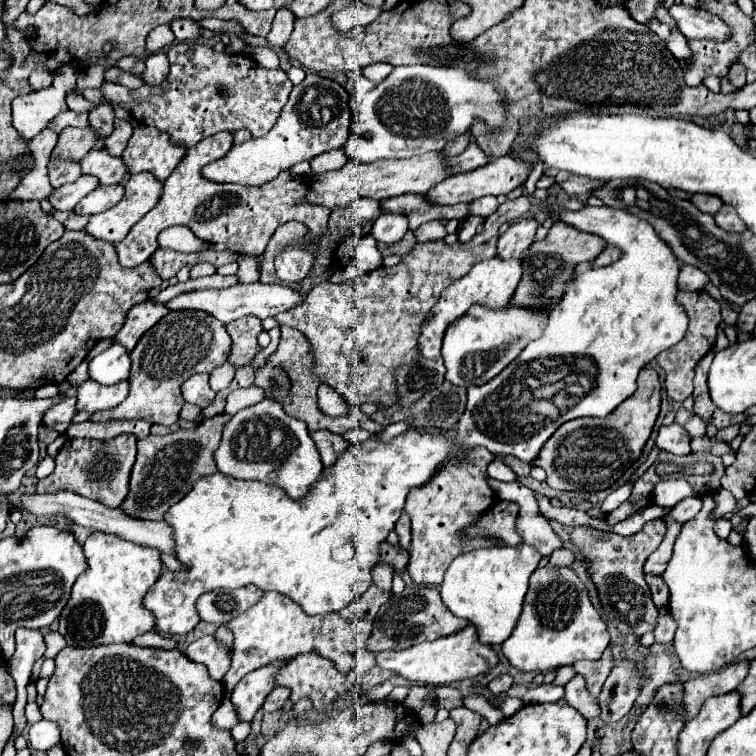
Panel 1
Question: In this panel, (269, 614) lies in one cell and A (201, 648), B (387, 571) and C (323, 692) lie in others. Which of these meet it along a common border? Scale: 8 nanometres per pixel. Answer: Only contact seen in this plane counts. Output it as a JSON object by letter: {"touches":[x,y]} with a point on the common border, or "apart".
{"A":{"touches":[230,664]},"B":{"touches":[380,587]},"C":{"touches":[322,656]}}

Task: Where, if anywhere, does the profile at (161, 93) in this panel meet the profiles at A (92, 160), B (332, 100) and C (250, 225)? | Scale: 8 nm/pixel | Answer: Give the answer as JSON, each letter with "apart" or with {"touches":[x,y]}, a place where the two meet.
{"A":"apart","B":{"touches":[278,115]},"C":{"touches":[210,135]}}

